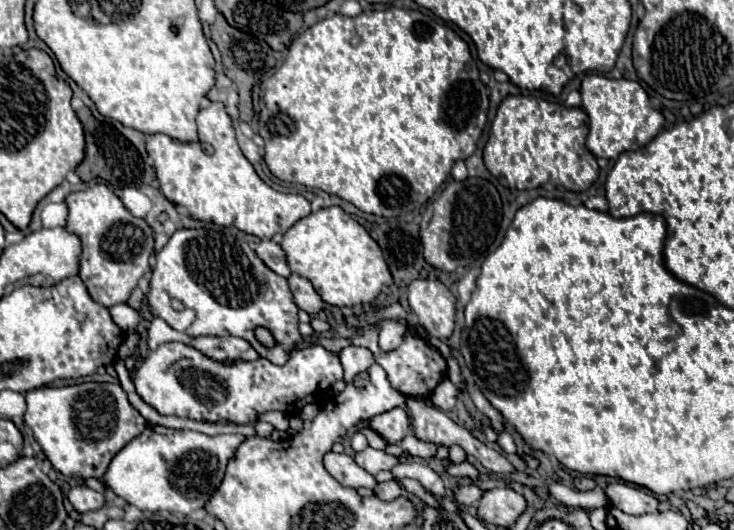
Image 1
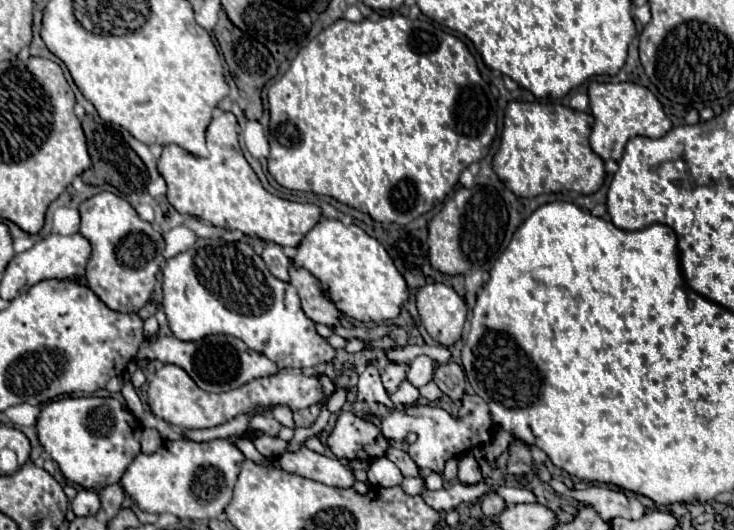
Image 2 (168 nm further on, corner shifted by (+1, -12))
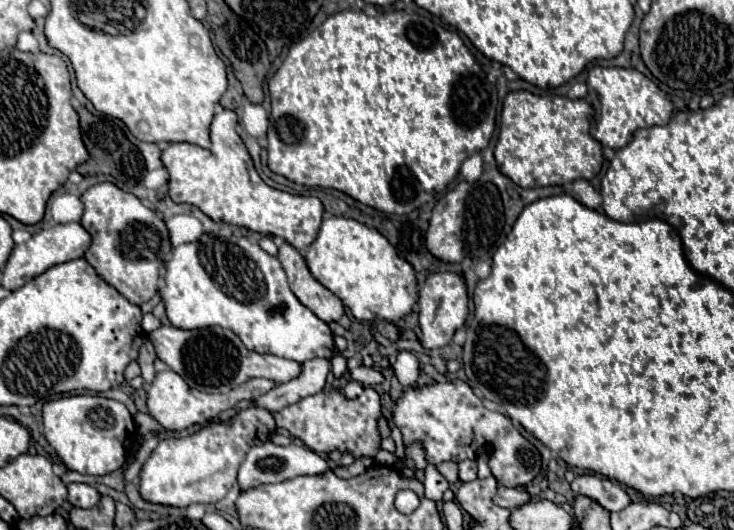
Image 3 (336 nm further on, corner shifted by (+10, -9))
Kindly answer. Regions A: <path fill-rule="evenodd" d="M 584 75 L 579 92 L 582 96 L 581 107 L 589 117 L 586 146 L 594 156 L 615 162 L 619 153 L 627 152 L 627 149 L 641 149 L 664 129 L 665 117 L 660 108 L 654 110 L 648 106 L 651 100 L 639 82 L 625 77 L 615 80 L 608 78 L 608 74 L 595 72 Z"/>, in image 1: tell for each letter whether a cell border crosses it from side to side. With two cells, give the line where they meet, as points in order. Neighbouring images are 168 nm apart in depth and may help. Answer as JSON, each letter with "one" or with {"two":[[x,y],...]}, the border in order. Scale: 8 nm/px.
{"A":"one"}

